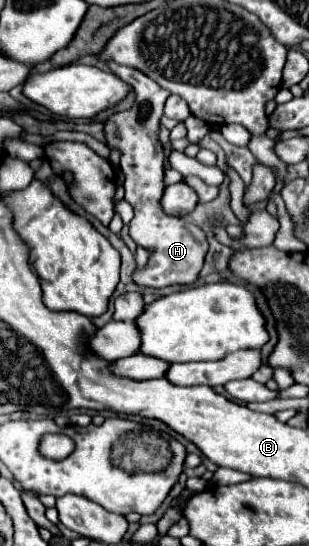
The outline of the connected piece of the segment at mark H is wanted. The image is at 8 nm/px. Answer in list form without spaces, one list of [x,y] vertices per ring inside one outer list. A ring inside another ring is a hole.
[[[107,64],[113,74],[117,74],[123,82],[133,86],[135,104],[119,114],[111,114],[103,122],[103,134],[107,148],[115,148],[121,152],[119,166],[125,174],[125,200],[133,206],[135,218],[129,222],[131,238],[147,246],[149,260],[145,268],[137,268],[133,272],[133,282],[147,288],[165,288],[173,284],[193,284],[201,272],[203,258],[207,254],[207,238],[201,228],[195,224],[183,222],[181,218],[171,218],[161,208],[161,196],[165,190],[163,182],[163,160],[165,152],[159,142],[159,120],[163,116],[163,104],[169,98],[169,92],[163,90],[157,82],[149,80],[143,72],[135,72],[135,68],[125,68],[119,64]]]

